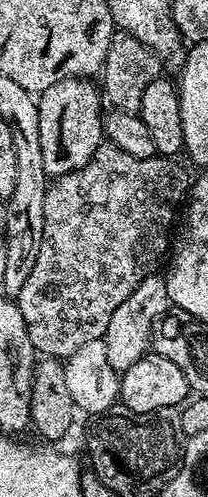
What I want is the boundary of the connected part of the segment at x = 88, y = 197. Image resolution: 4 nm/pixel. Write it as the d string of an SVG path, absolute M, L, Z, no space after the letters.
M103 143L86 166L77 169L74 173L57 178L46 190L46 198L44 199L44 235L40 243L40 255L36 255L36 267L32 267L32 275L28 275L28 283L24 283L24 287L16 298L20 315L24 315L24 323L28 327L28 339L32 339L35 350L39 354L65 359L71 357L76 351L80 351L80 347L84 347L84 343L103 340L108 323L112 319L112 311L116 311L116 307L120 307L120 303L124 303L124 299L128 299L132 295L132 291L136 291L137 285L146 276L153 274L158 269L156 268L157 265L162 260L165 262L171 252L170 228L174 225L174 216L177 215L178 208L180 208L180 213L184 202L187 200L188 190L192 185L191 178L188 177L182 181L182 173L178 173L178 169L174 169L178 161L173 158L161 155L139 157L137 161L134 161L134 165L130 165L130 161L134 161L134 155L129 155L128 152L122 151L112 144Z

